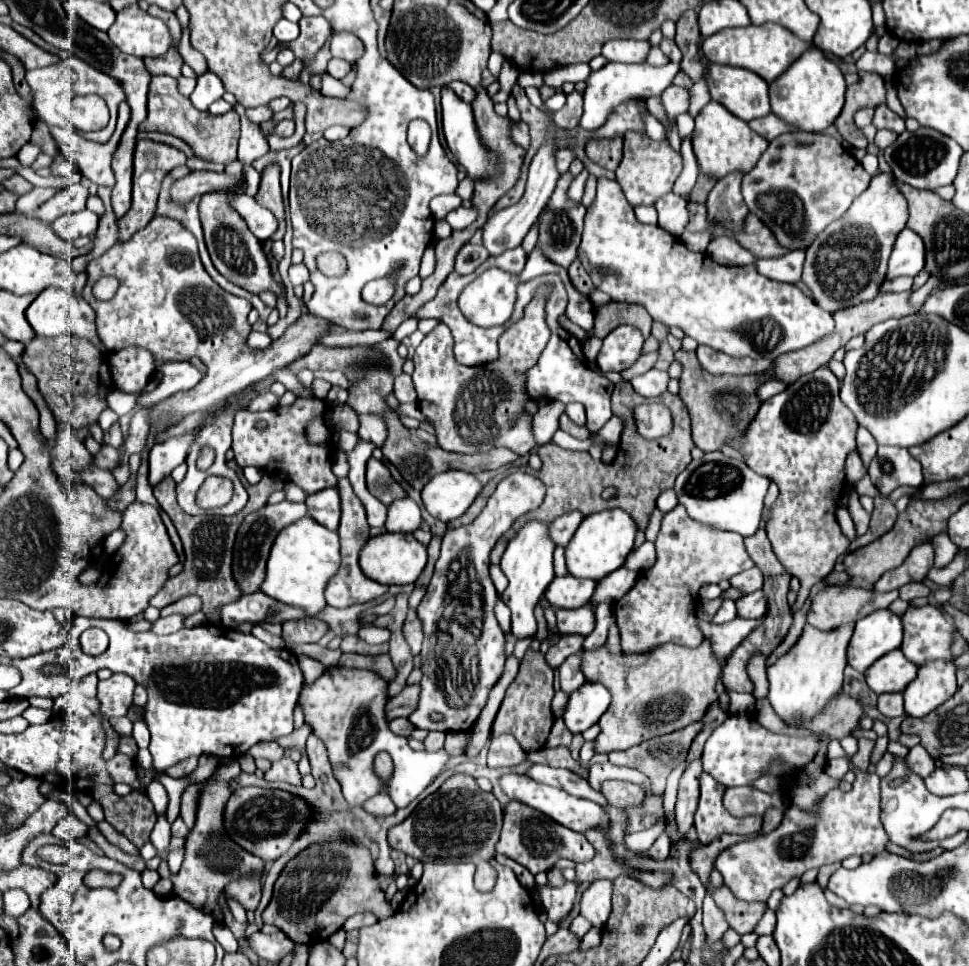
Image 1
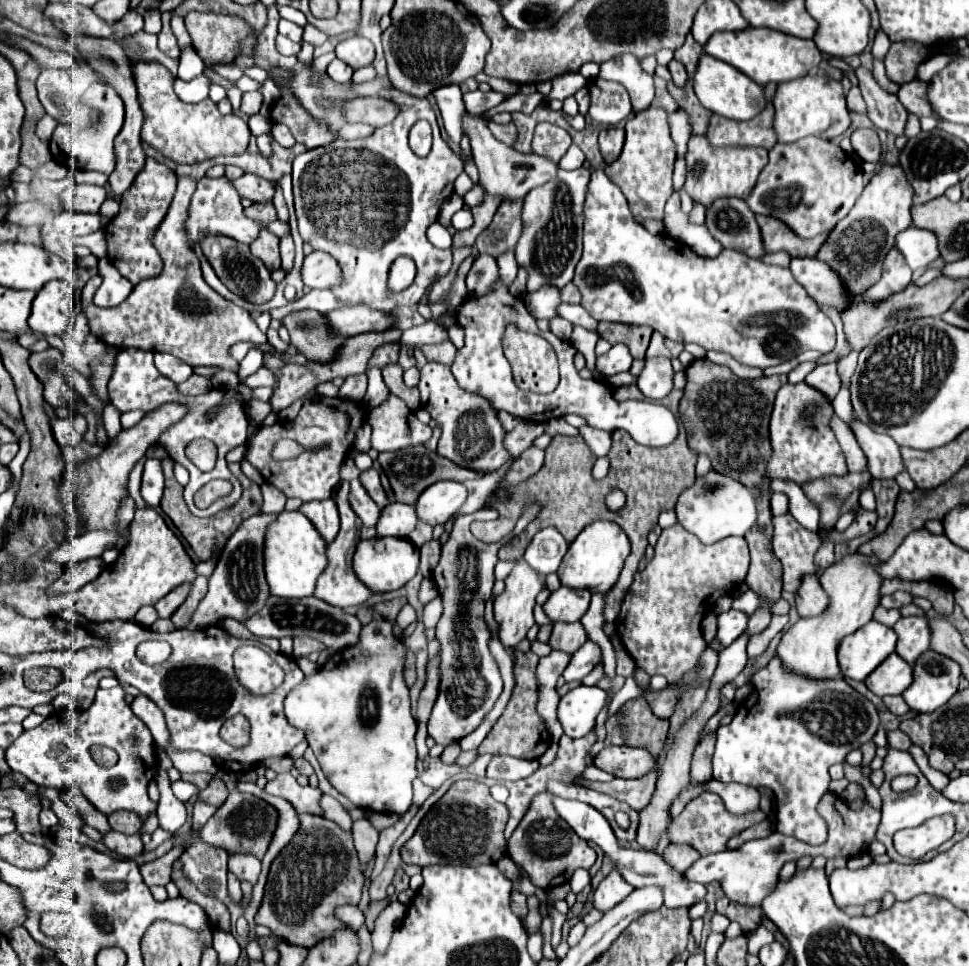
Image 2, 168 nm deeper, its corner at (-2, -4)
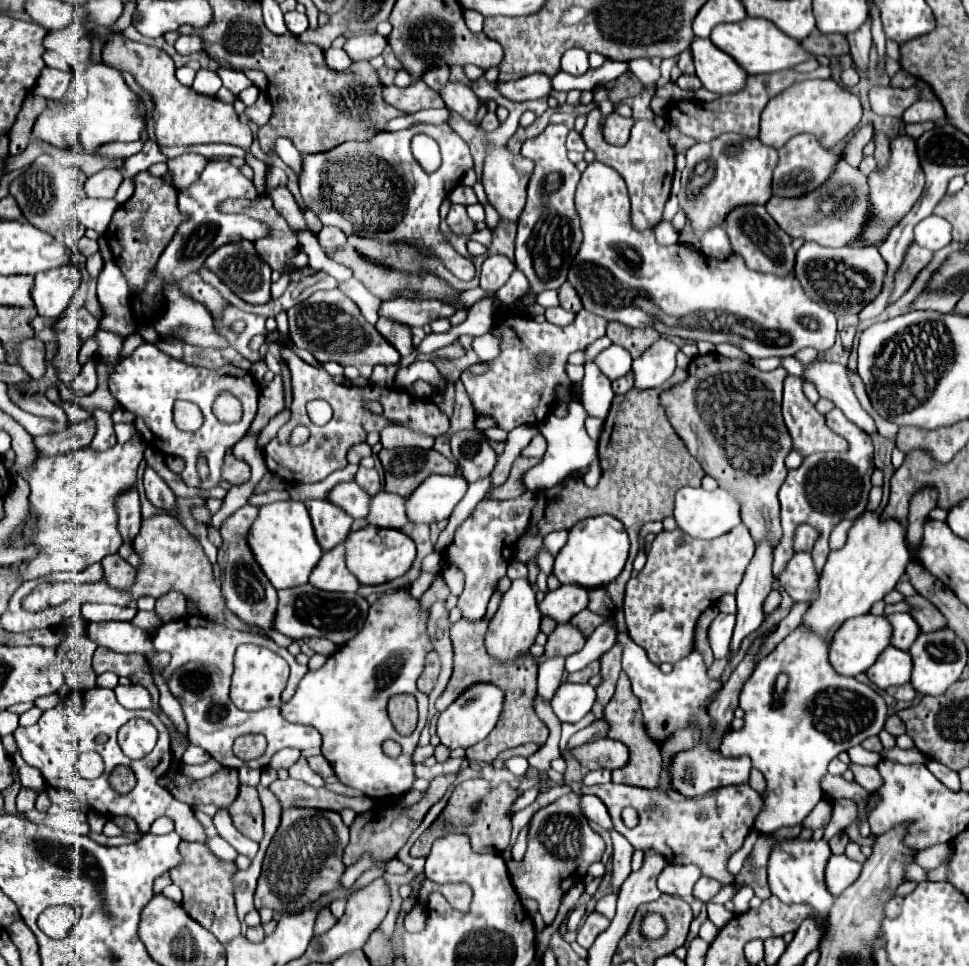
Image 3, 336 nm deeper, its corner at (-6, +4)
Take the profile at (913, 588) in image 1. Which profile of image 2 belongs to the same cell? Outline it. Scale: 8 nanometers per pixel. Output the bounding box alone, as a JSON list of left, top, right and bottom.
[881,591,913,609]

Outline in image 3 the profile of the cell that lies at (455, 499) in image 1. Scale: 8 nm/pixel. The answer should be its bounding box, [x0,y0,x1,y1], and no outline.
[405,475,467,525]

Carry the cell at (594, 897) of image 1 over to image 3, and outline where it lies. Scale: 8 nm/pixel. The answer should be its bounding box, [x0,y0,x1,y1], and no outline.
[611,829,633,893]

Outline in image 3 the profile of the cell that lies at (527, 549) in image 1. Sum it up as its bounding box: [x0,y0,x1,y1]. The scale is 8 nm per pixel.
[485,579,541,663]

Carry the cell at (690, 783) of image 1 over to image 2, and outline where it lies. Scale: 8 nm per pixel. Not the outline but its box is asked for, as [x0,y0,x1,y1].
[689,733,715,785]

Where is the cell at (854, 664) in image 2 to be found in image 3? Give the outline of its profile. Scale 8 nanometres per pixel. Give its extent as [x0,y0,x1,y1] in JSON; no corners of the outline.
[829,613,891,677]

